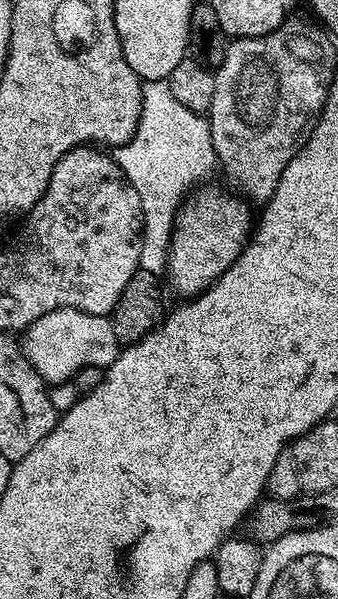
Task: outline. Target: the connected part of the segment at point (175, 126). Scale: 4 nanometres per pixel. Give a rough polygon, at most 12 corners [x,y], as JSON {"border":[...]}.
{"border":[[144,94],[116,159],[142,207],[142,267],[166,271],[184,201],[210,172],[210,121]]}

